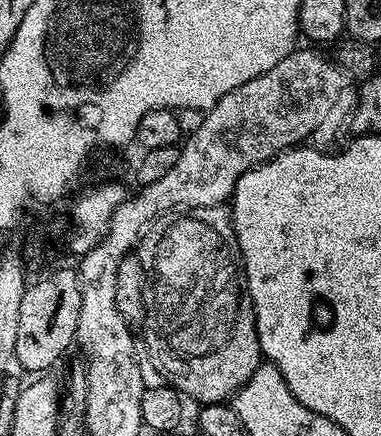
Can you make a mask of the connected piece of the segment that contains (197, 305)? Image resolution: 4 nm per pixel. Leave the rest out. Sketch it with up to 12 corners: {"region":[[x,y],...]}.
{"region":[[230,212],[178,214],[147,358],[198,404],[261,366]]}

